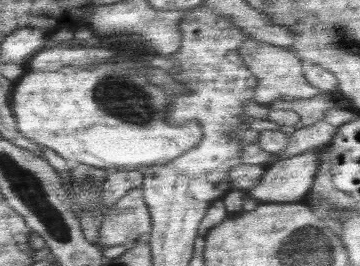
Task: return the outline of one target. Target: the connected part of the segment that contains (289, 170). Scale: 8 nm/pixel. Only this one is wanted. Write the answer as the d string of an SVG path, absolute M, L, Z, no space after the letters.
M314 147L292 156L288 159L274 161L266 165L266 170L261 182L249 192L245 192L244 198L258 203L298 203L306 199L311 187L314 185L315 175L319 168L319 155L322 147Z

